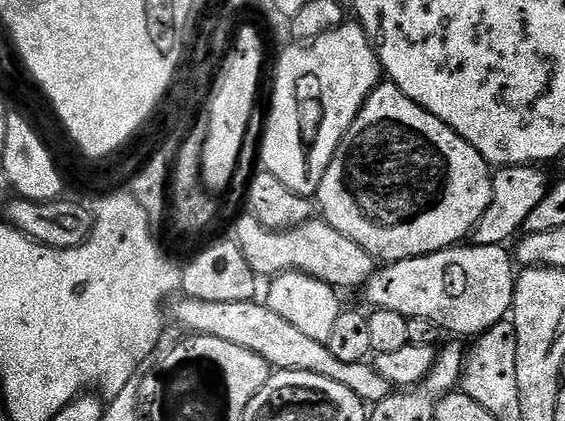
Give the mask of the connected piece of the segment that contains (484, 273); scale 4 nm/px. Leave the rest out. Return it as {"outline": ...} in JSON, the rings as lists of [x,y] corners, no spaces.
{"outline":[[[462,243],[454,245],[452,249],[444,249],[438,253],[431,255],[423,255],[415,259],[407,259],[406,261],[394,261],[386,264],[384,267],[378,268],[370,277],[369,282],[363,287],[363,294],[370,301],[373,309],[386,309],[387,311],[399,311],[399,315],[404,317],[418,317],[419,319],[431,319],[431,323],[435,323],[446,334],[458,333],[461,337],[476,338],[478,335],[486,333],[491,327],[495,327],[500,321],[506,320],[510,316],[513,307],[513,288],[517,286],[517,277],[515,269],[513,273],[513,265],[515,266],[515,257],[512,252],[508,253],[505,245],[475,245],[472,243]]]}

